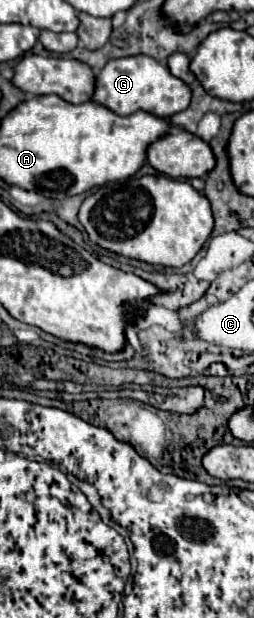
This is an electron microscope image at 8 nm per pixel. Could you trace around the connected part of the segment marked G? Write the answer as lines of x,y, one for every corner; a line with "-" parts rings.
134,55
122,59
110,59
104,69
96,75
92,101
108,107
116,115
130,115
136,111
146,111
154,117
168,119
174,113
180,113
188,107
192,93
184,81
172,77
168,67
160,65
156,59
148,55

